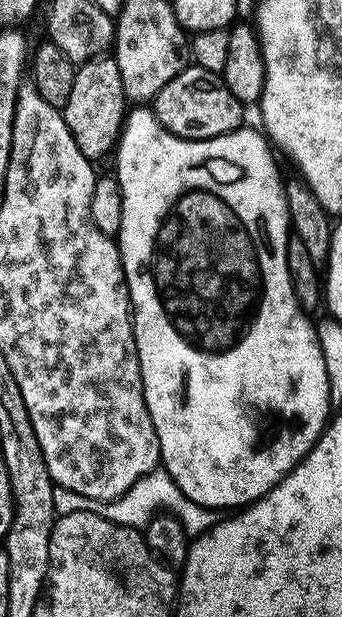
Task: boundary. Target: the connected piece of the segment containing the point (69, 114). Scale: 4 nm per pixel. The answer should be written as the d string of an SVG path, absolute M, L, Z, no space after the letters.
M114 56L90 57L76 68L73 92L69 95L69 103L65 103L61 112L81 155L85 155L93 163L98 162L98 157L105 156L107 152L108 156L118 146L123 122L129 112L129 102Z

